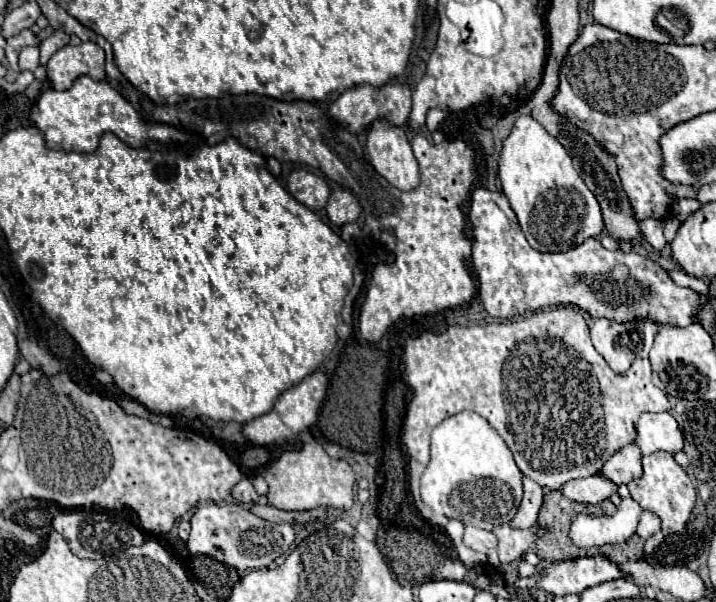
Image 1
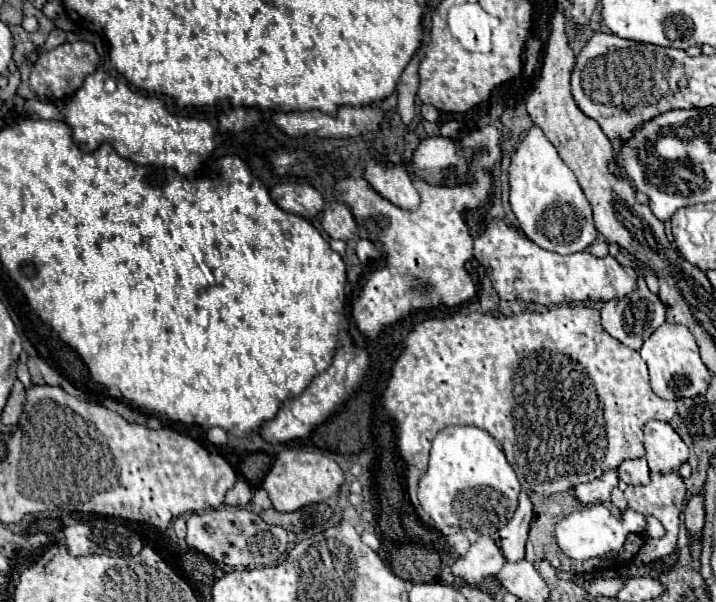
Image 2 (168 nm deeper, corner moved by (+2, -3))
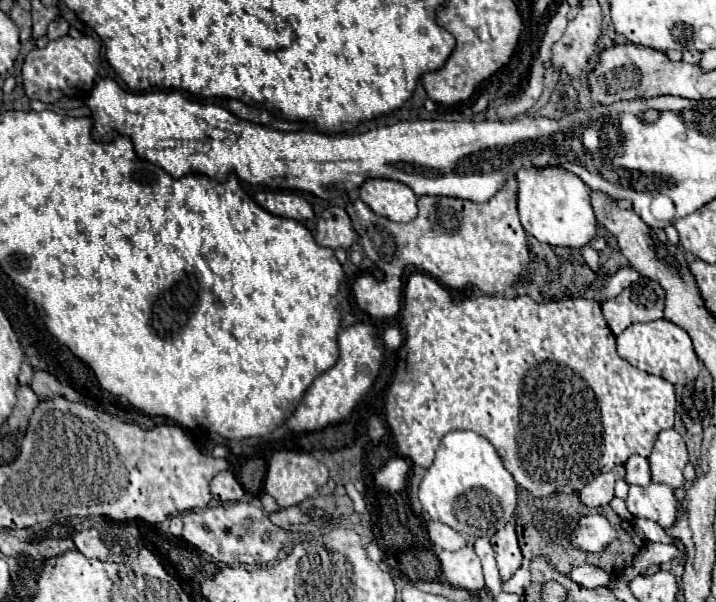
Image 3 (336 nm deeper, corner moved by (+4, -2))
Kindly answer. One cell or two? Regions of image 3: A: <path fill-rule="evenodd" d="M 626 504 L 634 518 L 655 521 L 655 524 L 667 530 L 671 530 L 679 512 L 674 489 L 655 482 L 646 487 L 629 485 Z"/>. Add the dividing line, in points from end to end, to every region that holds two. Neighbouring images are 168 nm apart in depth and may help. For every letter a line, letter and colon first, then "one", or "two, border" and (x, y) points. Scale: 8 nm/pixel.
A: one

